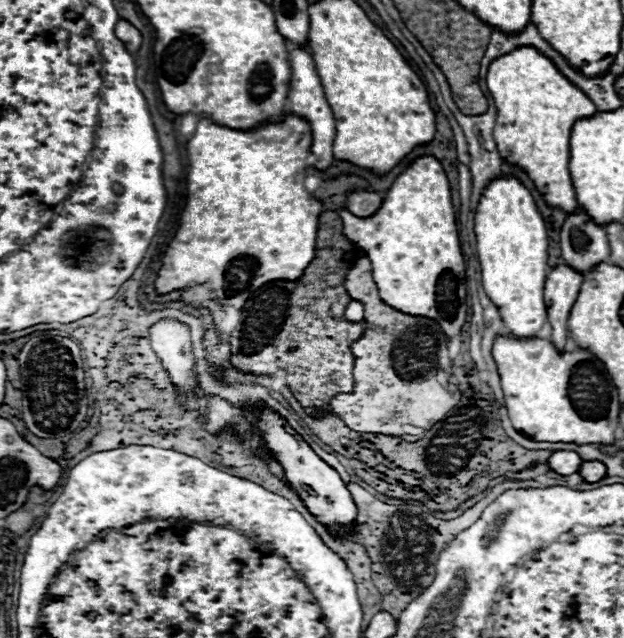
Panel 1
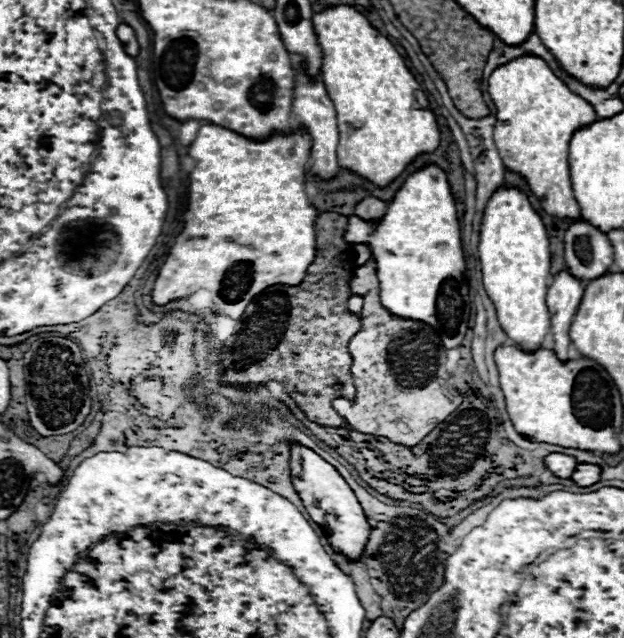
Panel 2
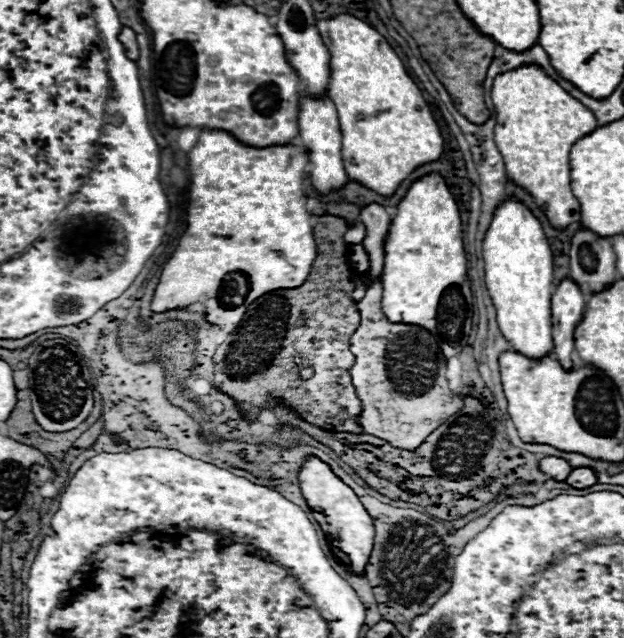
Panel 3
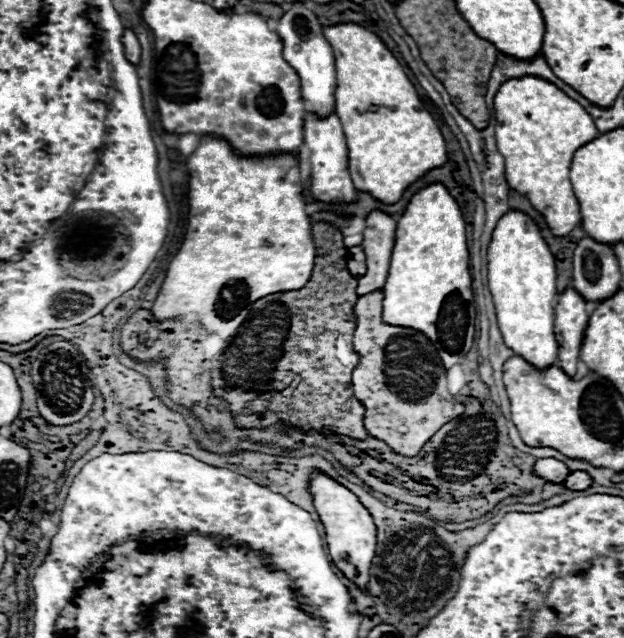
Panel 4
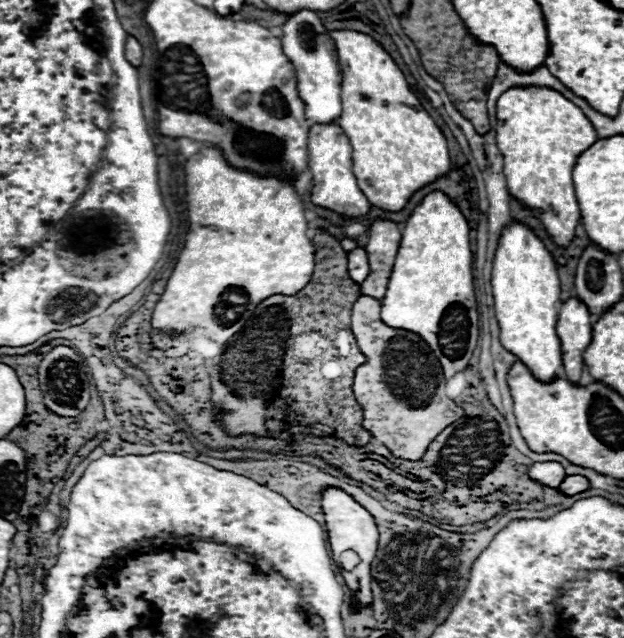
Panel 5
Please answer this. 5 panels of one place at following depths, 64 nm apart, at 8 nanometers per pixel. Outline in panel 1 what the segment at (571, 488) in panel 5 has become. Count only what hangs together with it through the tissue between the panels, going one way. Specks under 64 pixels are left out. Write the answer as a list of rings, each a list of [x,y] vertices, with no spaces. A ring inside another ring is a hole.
[[[596,460],[594,462],[582,462],[578,472],[582,474],[582,478],[586,482],[598,482],[606,476],[606,466],[602,462],[596,462]]]

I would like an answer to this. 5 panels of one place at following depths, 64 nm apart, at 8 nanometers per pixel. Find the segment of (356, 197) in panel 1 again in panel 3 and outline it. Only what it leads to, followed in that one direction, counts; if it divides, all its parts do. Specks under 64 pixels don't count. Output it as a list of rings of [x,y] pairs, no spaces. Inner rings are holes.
[[[372,202],[360,210],[360,220],[364,222],[364,226],[368,230],[362,244],[370,256],[370,276],[380,278],[382,264],[384,264],[382,242],[384,242],[384,236],[388,232],[388,226],[390,226],[390,214],[384,206]]]

